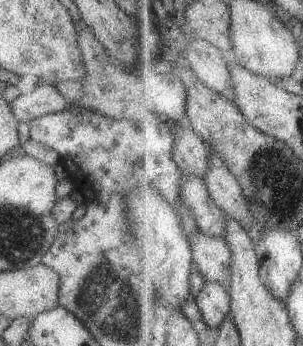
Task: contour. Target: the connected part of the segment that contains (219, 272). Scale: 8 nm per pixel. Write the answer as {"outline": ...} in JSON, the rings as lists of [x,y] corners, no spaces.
{"outline":[[[200,229],[190,238],[195,269],[205,280],[218,281],[229,290],[232,274],[232,251],[225,237],[212,237]]]}

